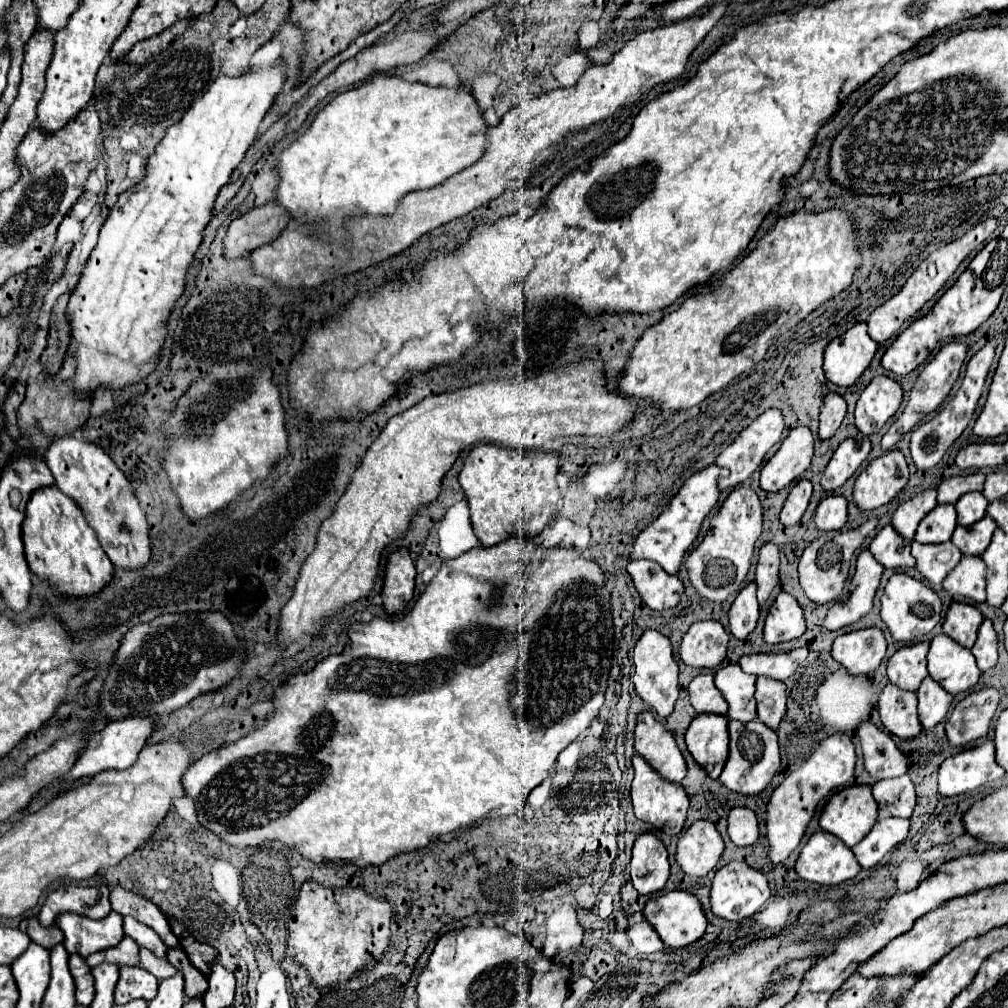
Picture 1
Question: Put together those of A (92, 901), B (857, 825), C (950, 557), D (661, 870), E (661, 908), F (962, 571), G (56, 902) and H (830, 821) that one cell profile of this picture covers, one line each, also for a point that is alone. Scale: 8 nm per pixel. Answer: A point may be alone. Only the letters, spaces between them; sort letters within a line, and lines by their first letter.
A G
B H
C
D
E
F

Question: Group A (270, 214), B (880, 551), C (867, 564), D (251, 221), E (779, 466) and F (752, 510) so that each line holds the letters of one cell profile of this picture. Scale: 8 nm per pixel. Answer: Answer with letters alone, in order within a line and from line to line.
A D
B
C
E
F

